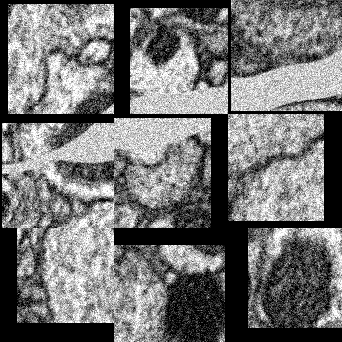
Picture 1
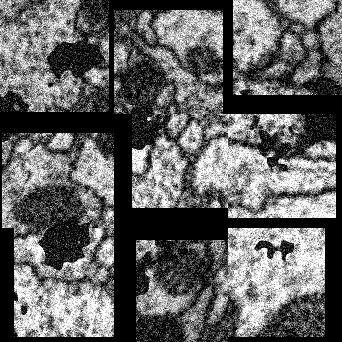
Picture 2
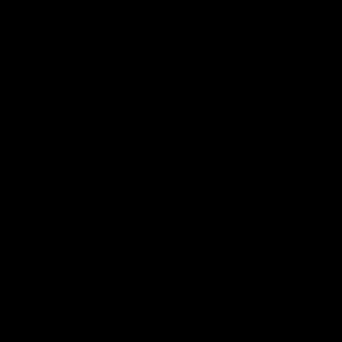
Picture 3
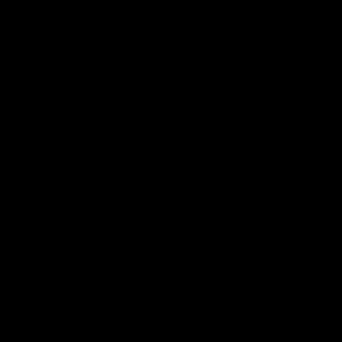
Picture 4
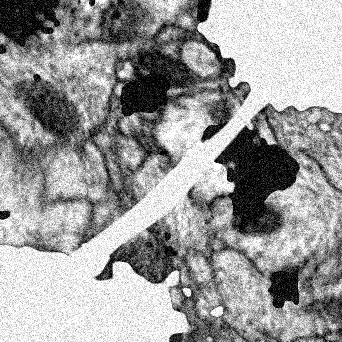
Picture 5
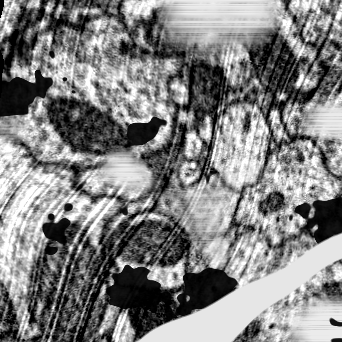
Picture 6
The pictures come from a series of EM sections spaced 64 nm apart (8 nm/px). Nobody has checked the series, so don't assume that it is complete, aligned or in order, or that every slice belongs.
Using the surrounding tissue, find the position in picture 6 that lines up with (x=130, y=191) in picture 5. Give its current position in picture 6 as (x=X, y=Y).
(x=170, y=202)

